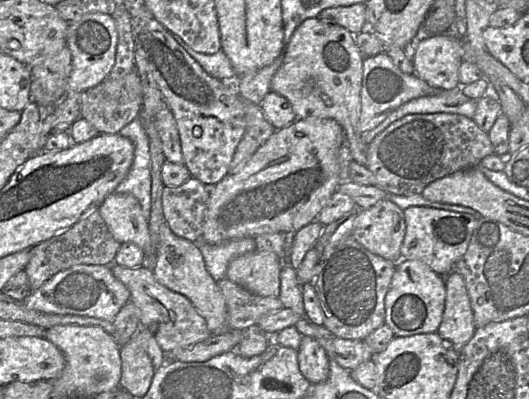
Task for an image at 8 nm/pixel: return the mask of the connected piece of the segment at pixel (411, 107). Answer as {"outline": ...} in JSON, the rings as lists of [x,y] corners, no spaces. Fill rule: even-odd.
{"outline":[[[460,87],[451,90],[441,90],[434,95],[411,99],[388,114],[375,128],[362,133],[361,140],[365,144],[370,143],[392,122],[408,114],[453,113],[472,119],[476,110],[476,101],[464,95]]]}

